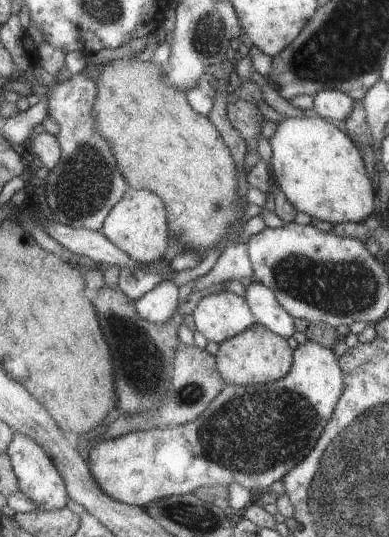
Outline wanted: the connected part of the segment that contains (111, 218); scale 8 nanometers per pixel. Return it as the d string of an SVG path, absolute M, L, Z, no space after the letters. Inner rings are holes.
M128 188L108 213L100 231L130 258L144 265L161 260L170 245L168 212L163 200L150 189Z

